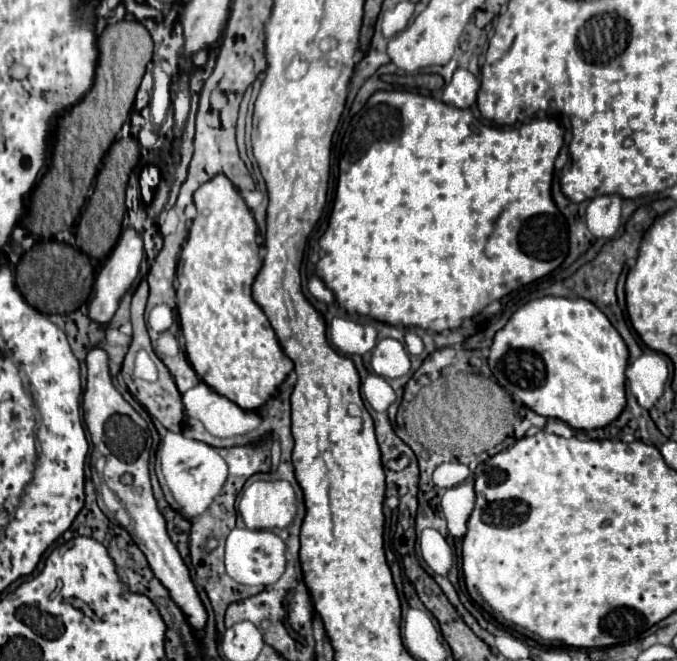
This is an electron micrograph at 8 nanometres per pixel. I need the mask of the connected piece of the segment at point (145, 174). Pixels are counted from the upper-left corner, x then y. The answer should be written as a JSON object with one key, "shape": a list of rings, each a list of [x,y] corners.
{"shape":[[[149,163],[143,167],[141,171],[141,177],[139,177],[139,183],[141,183],[141,195],[143,195],[143,201],[149,203],[155,195],[155,187],[159,185],[161,181],[161,167],[155,165],[155,163]]]}

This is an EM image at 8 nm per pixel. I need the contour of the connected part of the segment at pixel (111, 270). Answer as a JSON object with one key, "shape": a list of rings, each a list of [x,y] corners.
{"shape":[[[127,227],[121,233],[117,245],[113,247],[113,251],[111,251],[107,263],[103,265],[101,273],[97,275],[97,281],[95,281],[95,299],[89,305],[91,319],[95,319],[99,323],[107,323],[113,317],[113,313],[117,311],[117,305],[119,305],[121,297],[127,293],[127,289],[131,287],[131,283],[135,281],[135,277],[139,273],[141,259],[143,259],[143,235],[135,227]]]}

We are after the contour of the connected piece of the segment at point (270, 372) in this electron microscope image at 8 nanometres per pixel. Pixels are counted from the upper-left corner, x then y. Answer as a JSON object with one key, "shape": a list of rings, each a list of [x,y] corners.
{"shape":[[[223,173],[201,185],[193,193],[193,203],[197,207],[197,215],[189,229],[189,237],[181,247],[177,273],[177,313],[181,333],[185,337],[185,353],[201,381],[237,403],[241,409],[253,411],[271,399],[293,369],[293,361],[281,349],[263,309],[251,297],[251,285],[261,269],[261,261],[257,257],[259,247],[255,241],[257,225],[241,193]]]}

